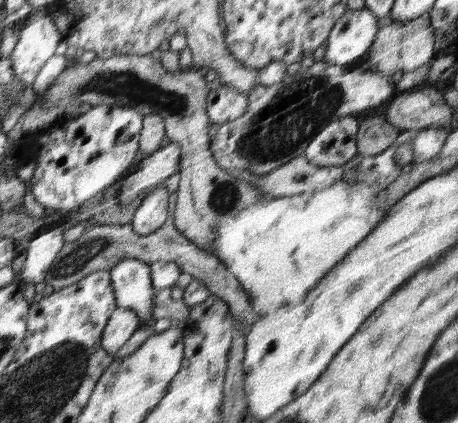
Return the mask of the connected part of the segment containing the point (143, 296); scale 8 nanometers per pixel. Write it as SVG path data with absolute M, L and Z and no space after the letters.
M125 258L110 270L110 274L118 308L135 311L136 315L140 316L140 324L147 326L147 322L152 320L152 299L155 298L156 289L152 282L150 265L137 258Z

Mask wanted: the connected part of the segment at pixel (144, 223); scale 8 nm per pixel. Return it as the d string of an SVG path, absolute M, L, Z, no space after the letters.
M165 187L150 190L131 220L131 228L139 236L156 233L168 218L169 194Z

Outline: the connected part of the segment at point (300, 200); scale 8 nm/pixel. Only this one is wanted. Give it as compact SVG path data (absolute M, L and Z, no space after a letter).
M339 181L312 193L270 198L254 206L240 208L240 211L228 213L224 224L216 230L216 235L212 235L216 244L212 254L226 265L245 293L249 294L258 318L274 316L290 303L302 303L315 285L376 229L379 222L386 217L386 212L380 204L382 195L384 189L380 192L380 189L370 182L348 185L347 182Z

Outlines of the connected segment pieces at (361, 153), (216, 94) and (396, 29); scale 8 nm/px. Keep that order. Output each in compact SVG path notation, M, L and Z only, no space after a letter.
M374 114L359 122L357 130L357 154L360 158L384 152L400 132L390 126L387 116Z
M211 84L205 107L212 123L221 123L242 116L246 112L247 102L246 93L231 86Z
M428 14L419 16L415 20L405 20L404 22L395 22L395 20L385 18L384 20L385 25L381 26L375 42L371 46L369 62L364 65L366 70L391 76L395 72L412 72L420 69L428 61L433 60L435 29L431 25L431 19Z

